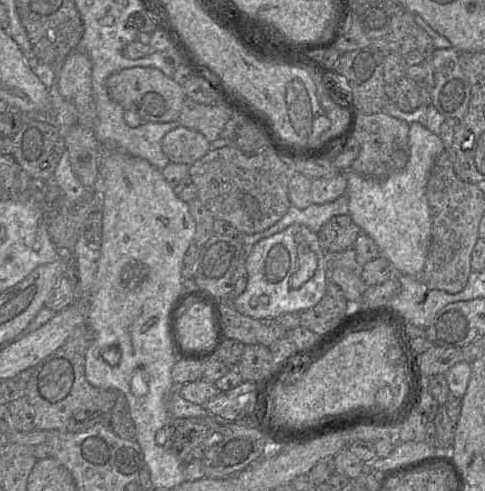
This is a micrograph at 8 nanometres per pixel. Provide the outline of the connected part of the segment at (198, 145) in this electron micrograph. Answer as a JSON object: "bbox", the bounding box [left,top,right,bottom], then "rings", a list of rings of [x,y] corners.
{"bbox":[161,126,210,165],"rings":[[[179,126],[164,135],[161,148],[170,162],[192,165],[210,150],[210,142],[200,132]]]}

